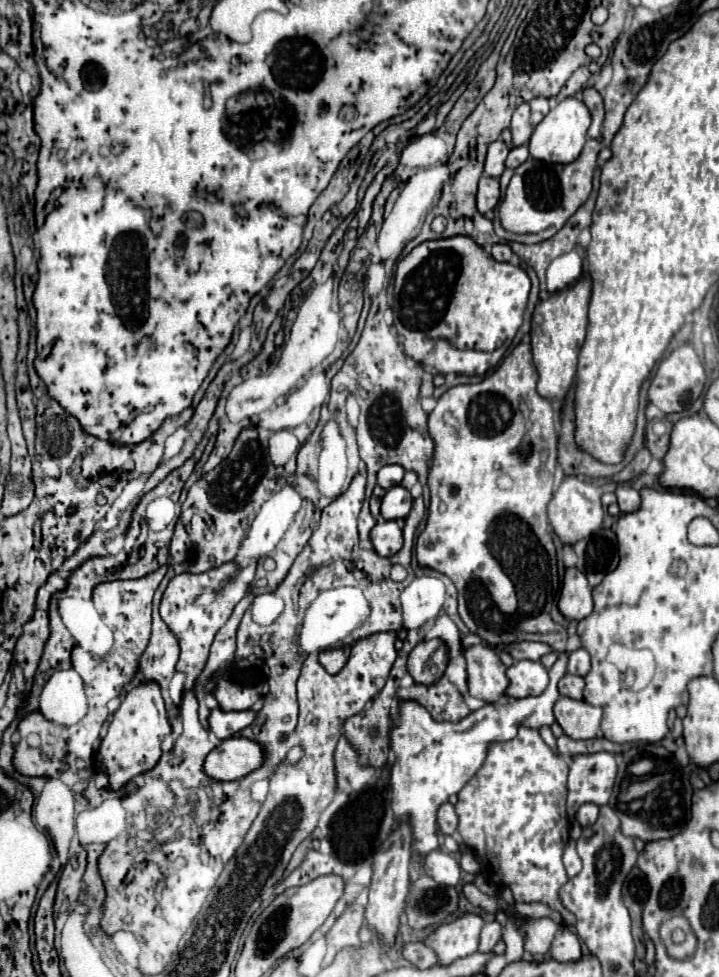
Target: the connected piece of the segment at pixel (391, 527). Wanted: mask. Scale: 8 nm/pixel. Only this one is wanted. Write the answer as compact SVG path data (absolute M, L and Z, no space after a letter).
M394 520L378 522L370 532L370 540L378 556L394 556L402 548L402 530Z

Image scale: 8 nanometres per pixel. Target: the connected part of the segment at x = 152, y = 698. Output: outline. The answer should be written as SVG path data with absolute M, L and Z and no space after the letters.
M144 682L138 688L132 688L124 696L120 708L114 712L108 732L100 742L100 758L102 766L108 772L108 788L120 790L134 776L152 770L160 760L162 754L160 744L168 734L170 734L170 720L166 716L158 684Z

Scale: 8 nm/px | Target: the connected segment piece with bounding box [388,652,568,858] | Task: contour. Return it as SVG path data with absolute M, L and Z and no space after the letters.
M568 652L558 654L558 660L548 670L550 684L548 688L532 698L512 700L508 704L484 704L482 708L470 712L460 722L436 722L424 706L418 702L400 702L398 718L390 724L390 748L396 754L396 762L392 766L392 808L394 818L402 820L402 816L410 816L412 834L416 838L414 848L424 858L428 852L440 848L440 834L436 812L440 804L448 800L448 796L458 794L462 786L480 770L486 760L488 748L494 742L508 742L516 736L520 726L540 728L544 724L554 722L552 708L558 702L558 680L566 674Z

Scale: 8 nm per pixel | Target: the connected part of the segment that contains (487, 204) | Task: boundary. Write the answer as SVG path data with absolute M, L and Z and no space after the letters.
M484 174L484 176L480 178L480 184L478 184L478 196L476 196L478 212L480 212L480 214L492 212L494 206L498 204L498 200L500 200L500 184L498 184L498 180Z

